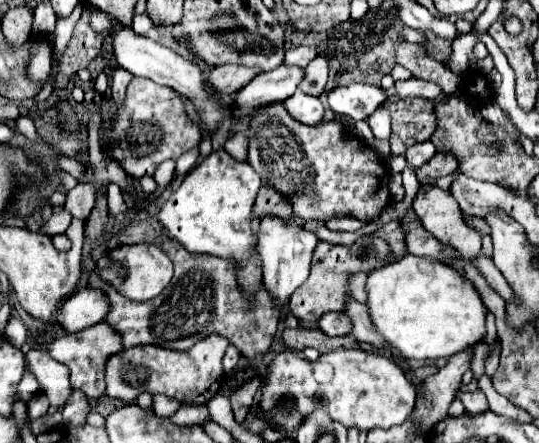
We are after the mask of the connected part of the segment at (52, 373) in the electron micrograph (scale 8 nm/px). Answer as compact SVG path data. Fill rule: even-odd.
M31 349L25 355L31 371L35 373L39 387L47 387L47 397L53 407L65 405L67 397L71 395L73 387L69 383L69 371L63 363L55 361L47 351L41 349Z

